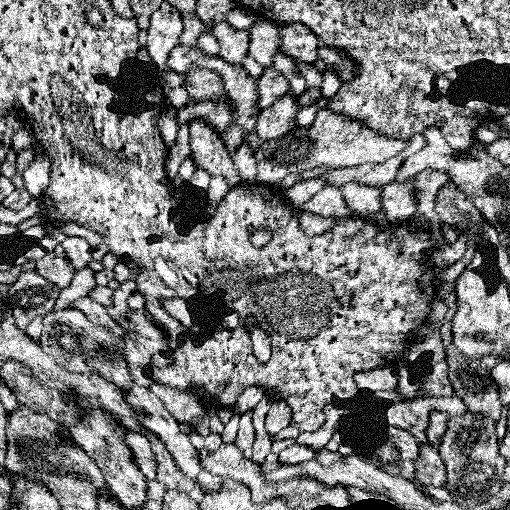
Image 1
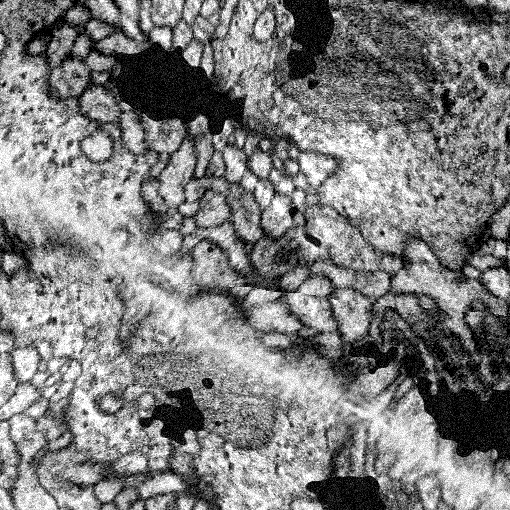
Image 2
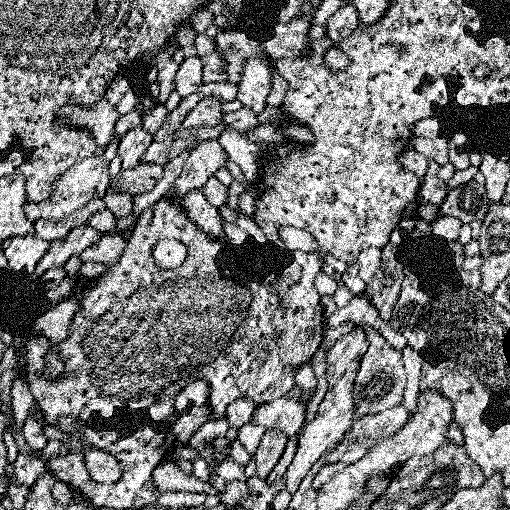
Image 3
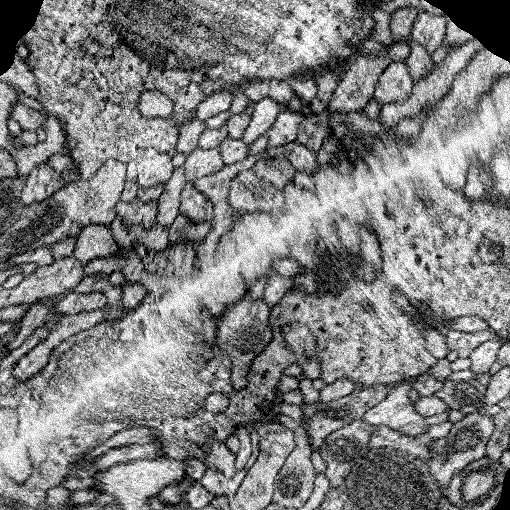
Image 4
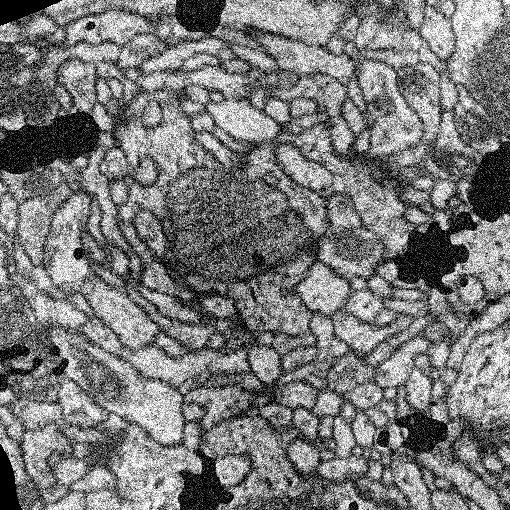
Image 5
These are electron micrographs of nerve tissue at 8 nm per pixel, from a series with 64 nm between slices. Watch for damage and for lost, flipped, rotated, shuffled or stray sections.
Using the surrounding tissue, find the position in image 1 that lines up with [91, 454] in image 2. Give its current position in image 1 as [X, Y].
[196, 371]

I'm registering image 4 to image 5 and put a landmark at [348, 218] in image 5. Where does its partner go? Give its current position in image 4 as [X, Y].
[244, 367]

